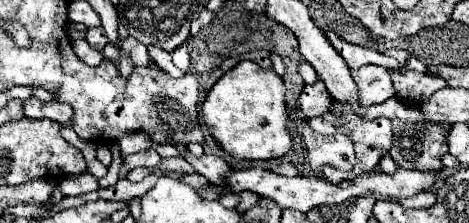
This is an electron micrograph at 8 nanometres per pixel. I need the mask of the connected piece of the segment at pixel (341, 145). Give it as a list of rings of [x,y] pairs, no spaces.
[[[308,123],[304,125],[302,135],[306,141],[310,167],[318,175],[322,175],[322,167],[326,163],[336,169],[342,169],[342,171],[350,171],[354,167],[354,163],[356,163],[354,147],[346,135],[332,135],[332,137],[318,135],[308,127]]]

